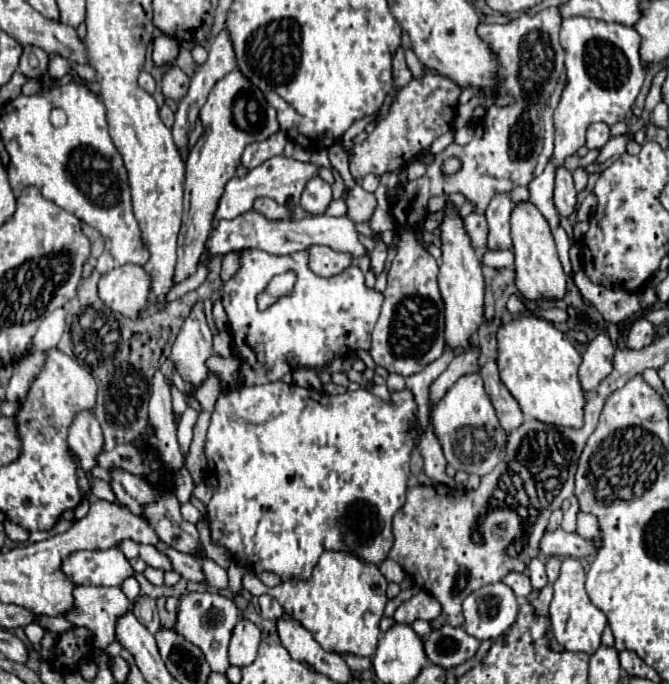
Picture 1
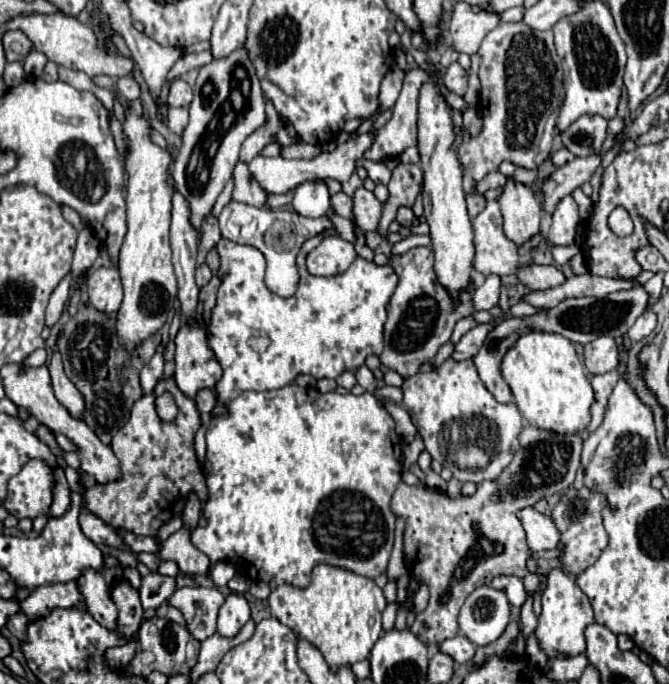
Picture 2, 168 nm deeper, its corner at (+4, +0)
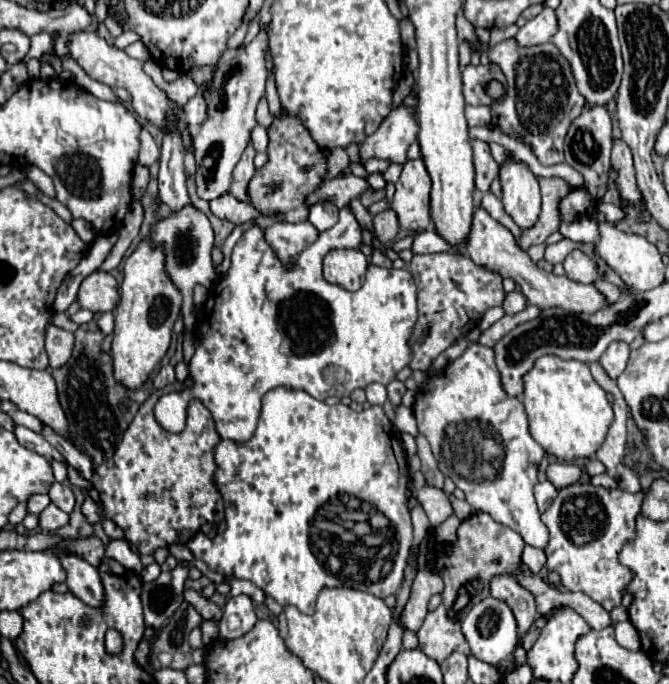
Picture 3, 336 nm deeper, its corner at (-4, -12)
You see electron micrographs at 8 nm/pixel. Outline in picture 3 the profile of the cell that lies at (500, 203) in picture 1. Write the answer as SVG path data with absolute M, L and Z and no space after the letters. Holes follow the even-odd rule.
M476 208L470 236L466 238L466 244L460 244L460 250L468 254L476 264L490 268L504 278L512 278L516 284L520 284L522 294L528 298L528 302L538 308L566 308L566 312L598 312L598 308L608 306L606 296L602 296L602 292L598 292L594 284L580 284L570 280L568 276L554 276L552 272L540 270L530 260L530 256L516 246L516 238L510 234L510 230L496 222L484 208Z

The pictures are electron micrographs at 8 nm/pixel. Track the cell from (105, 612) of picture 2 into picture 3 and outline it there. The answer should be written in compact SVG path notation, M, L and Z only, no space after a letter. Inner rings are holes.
M60 552L58 556L62 556L62 568L66 568L66 586L70 592L90 606L100 606L104 602L104 588L98 568L72 552Z

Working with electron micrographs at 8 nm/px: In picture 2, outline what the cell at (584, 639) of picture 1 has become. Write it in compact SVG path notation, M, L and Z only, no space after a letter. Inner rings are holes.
M554 568L546 576L546 588L544 588L544 596L542 596L542 614L540 614L538 626L536 626L536 636L540 640L542 650L548 654L548 658L576 656L576 654L586 652L584 630L592 622L594 622L594 612L592 612L590 600L578 588L576 578L570 576L562 568Z

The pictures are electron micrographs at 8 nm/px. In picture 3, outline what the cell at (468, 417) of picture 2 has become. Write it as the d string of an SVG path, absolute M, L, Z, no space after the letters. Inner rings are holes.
M482 344L468 346L460 358L420 386L412 410L420 434L426 436L438 460L438 470L452 478L456 488L466 494L468 504L516 530L526 544L544 550L548 528L540 520L532 492L544 448L530 436L520 398L506 396L494 364L494 350Z

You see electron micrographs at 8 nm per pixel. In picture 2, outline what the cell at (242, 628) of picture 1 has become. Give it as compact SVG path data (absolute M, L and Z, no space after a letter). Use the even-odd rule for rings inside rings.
M230 594L218 614L218 634L234 638L250 620L250 608L242 594Z

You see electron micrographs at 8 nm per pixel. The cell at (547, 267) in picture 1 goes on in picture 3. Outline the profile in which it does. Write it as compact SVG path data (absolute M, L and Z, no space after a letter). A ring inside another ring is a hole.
M506 152L506 160L500 166L500 186L504 210L520 228L530 228L540 216L540 188L538 178L528 164L518 162Z

